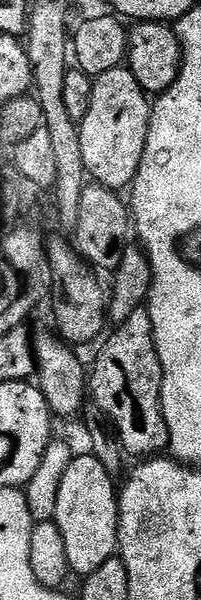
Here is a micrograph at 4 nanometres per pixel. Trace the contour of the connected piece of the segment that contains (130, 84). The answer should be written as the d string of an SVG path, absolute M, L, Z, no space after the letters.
M126 66L108 70L108 74L93 77L93 81L92 102L88 102L88 114L80 122L84 166L102 187L126 190L134 183L144 142L148 142L152 100Z

